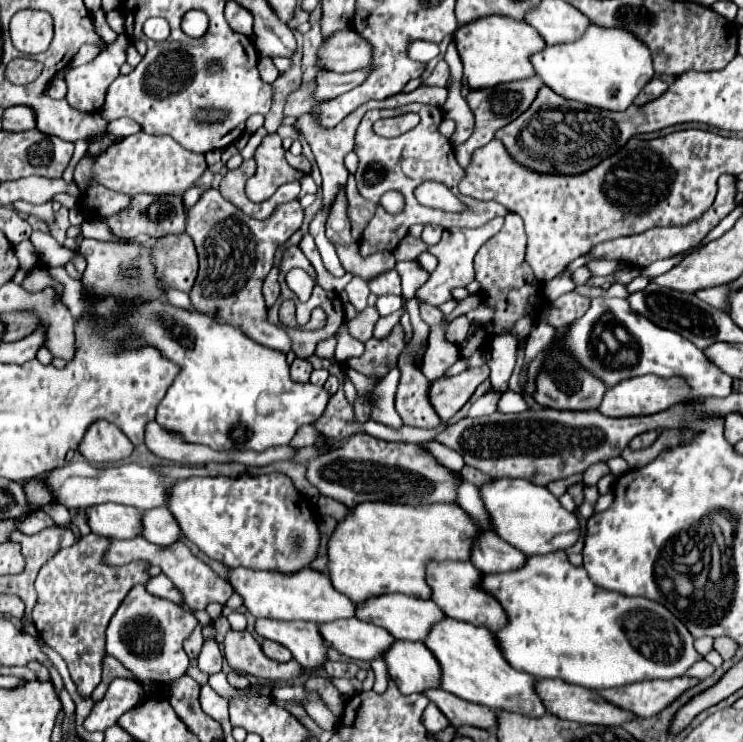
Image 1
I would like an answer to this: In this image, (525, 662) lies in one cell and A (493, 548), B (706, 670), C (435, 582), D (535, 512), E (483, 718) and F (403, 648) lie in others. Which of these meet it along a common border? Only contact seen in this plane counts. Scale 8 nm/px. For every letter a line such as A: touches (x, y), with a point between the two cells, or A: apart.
A: touches (508, 571)
B: touches (692, 665)
C: touches (498, 601)
D: touches (546, 554)
E: apart
F: apart

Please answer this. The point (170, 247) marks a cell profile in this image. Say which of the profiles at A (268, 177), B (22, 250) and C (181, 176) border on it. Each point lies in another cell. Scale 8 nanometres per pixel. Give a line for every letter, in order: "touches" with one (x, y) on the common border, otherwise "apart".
A: apart
B: apart
C: apart

